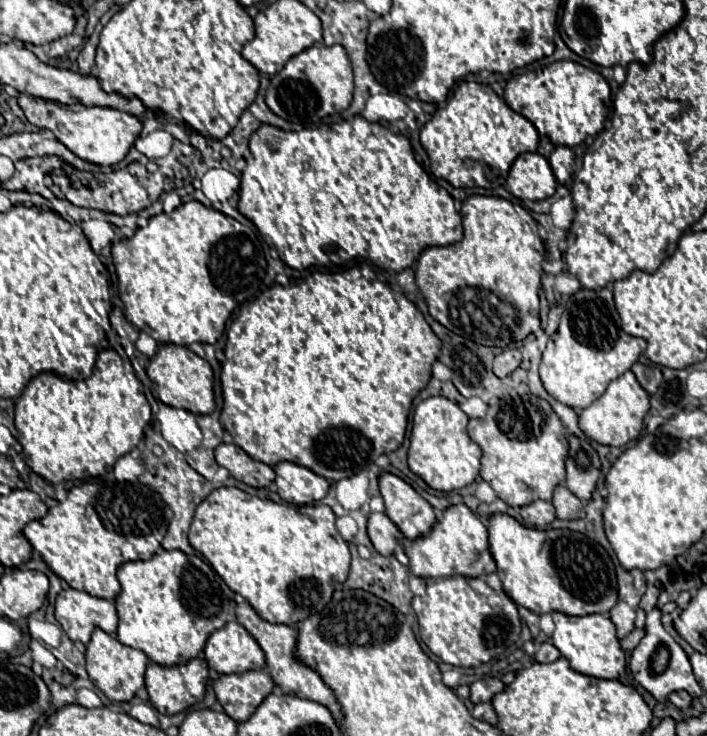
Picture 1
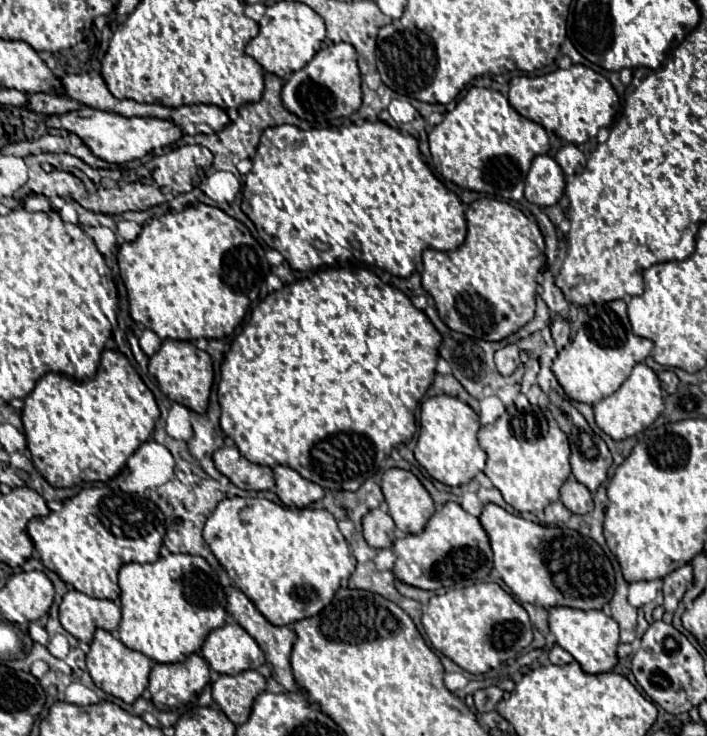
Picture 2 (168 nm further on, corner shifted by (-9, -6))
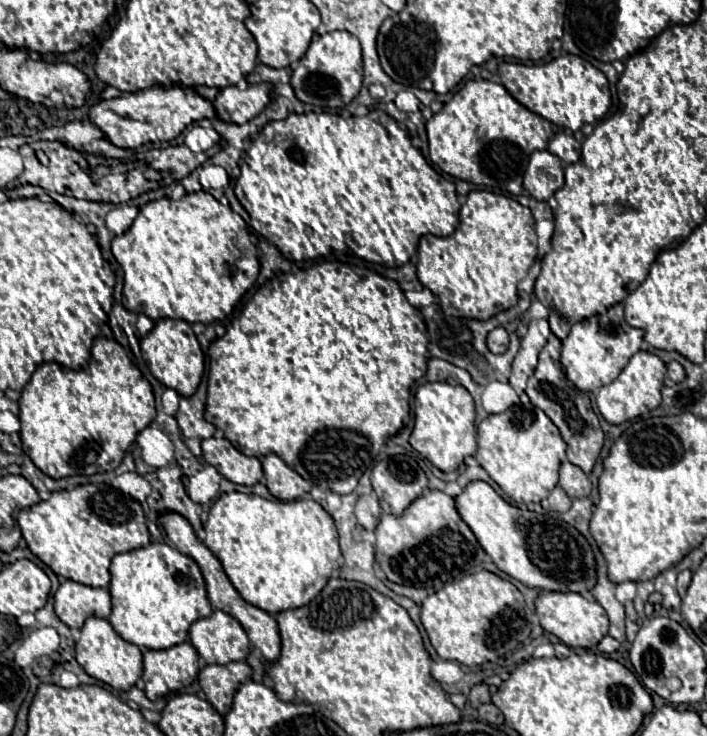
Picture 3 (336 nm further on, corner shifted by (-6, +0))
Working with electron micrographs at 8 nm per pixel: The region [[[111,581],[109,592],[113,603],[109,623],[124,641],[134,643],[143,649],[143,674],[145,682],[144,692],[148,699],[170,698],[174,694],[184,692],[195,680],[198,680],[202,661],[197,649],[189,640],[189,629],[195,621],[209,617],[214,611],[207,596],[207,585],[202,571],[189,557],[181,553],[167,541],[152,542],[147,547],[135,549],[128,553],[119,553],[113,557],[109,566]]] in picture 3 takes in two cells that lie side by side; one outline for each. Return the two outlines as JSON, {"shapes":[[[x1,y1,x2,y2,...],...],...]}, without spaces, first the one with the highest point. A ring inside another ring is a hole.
{"shapes":[[[167,541,115,555,109,571,113,608,108,621,124,641,139,648,161,651,185,643,191,625,214,611,199,565]],[[189,641,170,649,143,649,144,692,148,699,170,698,198,680,202,661]]]}

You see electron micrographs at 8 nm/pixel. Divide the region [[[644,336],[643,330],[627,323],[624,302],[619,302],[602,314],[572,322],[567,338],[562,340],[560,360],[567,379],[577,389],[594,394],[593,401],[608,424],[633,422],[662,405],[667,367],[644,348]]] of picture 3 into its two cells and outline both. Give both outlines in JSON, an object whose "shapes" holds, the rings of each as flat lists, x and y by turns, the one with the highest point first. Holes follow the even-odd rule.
{"shapes":[[[624,302,613,305,602,314,572,322,567,338,562,340,560,360,567,379,577,389,596,394,601,387,615,381,627,362,637,351,644,349,643,330,631,327,625,320]],[[646,348,637,351,627,362,626,367,619,373,615,381,611,382,594,394,593,401,603,419,611,425,621,425,633,422,649,414,662,405,662,388,667,367,657,355,649,353]]]}

